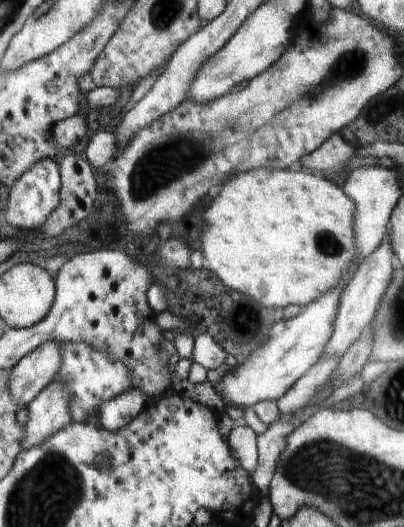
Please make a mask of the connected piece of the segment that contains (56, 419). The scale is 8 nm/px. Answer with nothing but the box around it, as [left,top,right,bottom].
[23,381,70,449]

